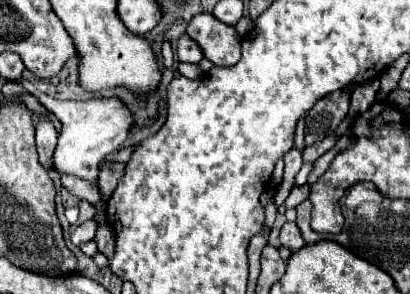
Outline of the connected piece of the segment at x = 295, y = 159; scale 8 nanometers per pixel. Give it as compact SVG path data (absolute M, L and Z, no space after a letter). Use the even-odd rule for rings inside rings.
M294 146L283 158L284 160L284 174L283 174L283 182L280 186L280 191L276 191L276 195L274 195L274 203L276 203L276 207L280 207L282 203L284 203L284 199L288 197L288 193L290 193L294 178L298 171L301 169L303 160L302 160L302 152L300 152L296 146Z

